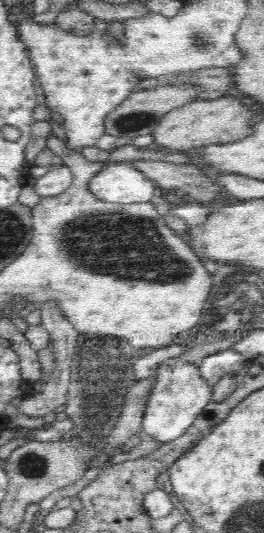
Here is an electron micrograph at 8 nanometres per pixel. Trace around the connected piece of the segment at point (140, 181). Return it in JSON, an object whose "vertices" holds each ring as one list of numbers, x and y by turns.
{"vertices":[[106,164,91,181,88,189,101,201,112,204,150,202,158,193,157,183,130,164]]}

